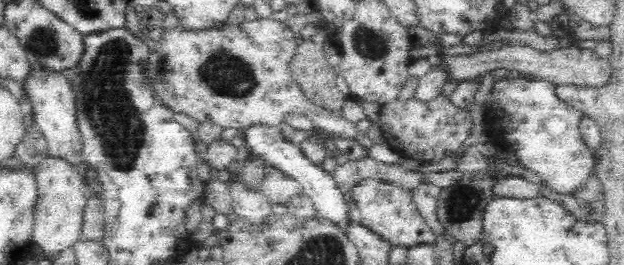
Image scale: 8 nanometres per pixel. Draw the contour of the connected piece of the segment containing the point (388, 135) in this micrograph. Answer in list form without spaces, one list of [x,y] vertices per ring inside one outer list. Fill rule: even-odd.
[[[439,94],[435,99],[421,101],[416,96],[411,99],[395,100],[389,103],[381,104],[379,122],[384,133],[386,143],[396,150],[403,157],[420,160],[437,160],[449,157],[454,151],[457,151],[471,135],[473,119],[469,114],[468,107],[459,107],[453,103],[451,96]]]

